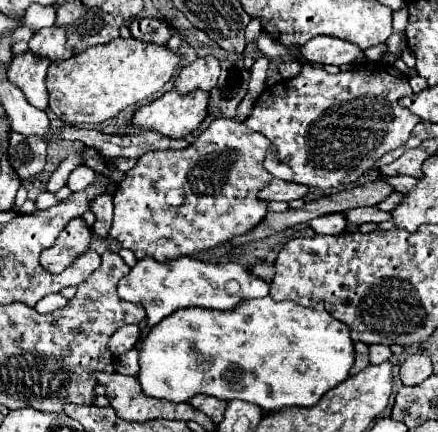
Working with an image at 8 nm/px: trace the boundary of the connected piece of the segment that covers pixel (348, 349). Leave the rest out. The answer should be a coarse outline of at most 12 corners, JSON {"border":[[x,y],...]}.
{"border":[[273,297],[141,335],[145,395],[313,407],[349,327]]}

